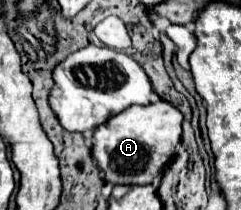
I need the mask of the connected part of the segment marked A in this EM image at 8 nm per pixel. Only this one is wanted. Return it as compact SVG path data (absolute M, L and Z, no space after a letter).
M158 99L148 105L132 105L118 115L112 115L104 125L94 129L92 157L100 171L106 173L106 181L120 185L148 185L162 173L172 159L182 135L182 117L168 101Z

